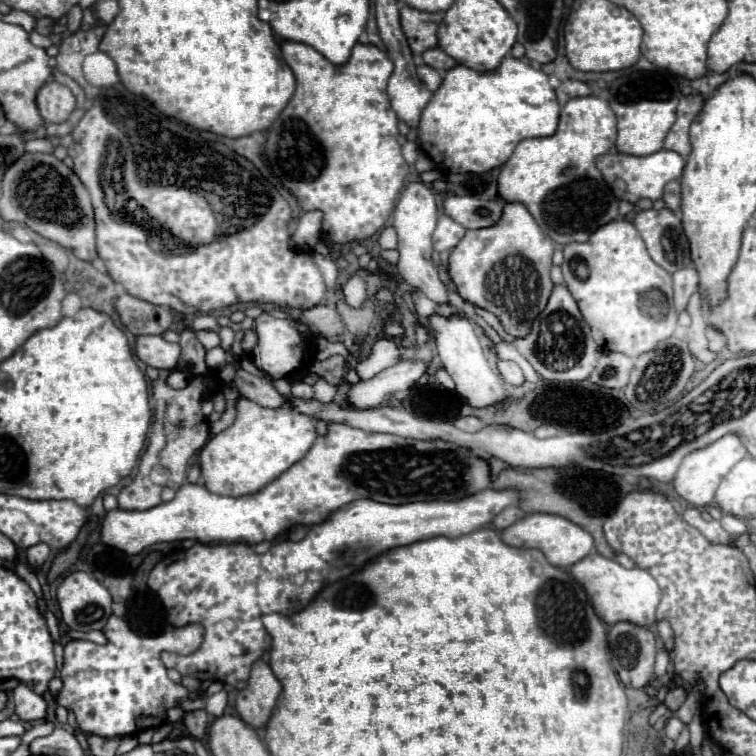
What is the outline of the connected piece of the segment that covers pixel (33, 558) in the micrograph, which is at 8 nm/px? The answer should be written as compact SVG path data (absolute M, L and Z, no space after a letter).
M40 542L40 544L34 544L26 550L26 560L32 568L36 568L36 566L42 566L48 560L48 554L50 554L50 548Z

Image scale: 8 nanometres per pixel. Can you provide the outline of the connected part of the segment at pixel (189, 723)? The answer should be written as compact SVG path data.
M206 710L184 712L184 718L182 718L182 724L186 726L186 732L190 734L190 738L196 738L196 740L200 740L200 738L206 734L208 722L210 722L210 720L208 720Z

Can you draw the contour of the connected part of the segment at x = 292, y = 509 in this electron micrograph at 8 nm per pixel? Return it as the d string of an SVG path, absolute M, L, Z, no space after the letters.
M332 422L326 436L318 436L308 454L296 462L290 470L286 470L280 478L270 482L258 494L228 498L208 492L200 484L184 484L176 498L170 502L162 502L144 512L128 512L128 510L110 510L106 512L100 528L100 540L106 546L122 550L126 554L138 554L146 546L156 542L176 542L176 540L198 540L200 544L258 544L262 540L274 540L280 532L298 526L298 524L316 524L328 518L332 510L356 500L356 498L372 498L376 502L388 504L404 504L418 500L460 500L472 496L490 486L488 478L488 462L484 458L472 454L470 450L462 450L452 444L412 444L410 438L400 438L392 434L368 434L364 430L352 428L342 422Z

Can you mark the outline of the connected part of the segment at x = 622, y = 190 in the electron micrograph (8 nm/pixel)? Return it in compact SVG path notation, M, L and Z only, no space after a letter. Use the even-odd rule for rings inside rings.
M660 150L660 152L654 152L650 156L628 156L624 160L608 160L612 156L600 156L598 158L598 166L600 170L604 172L606 180L610 182L614 194L618 198L624 198L628 202L636 202L638 198L650 198L650 200L658 200L662 198L662 192L664 192L664 186L672 180L680 180L682 176L682 170L684 170L684 160L680 154L672 152L672 150Z

